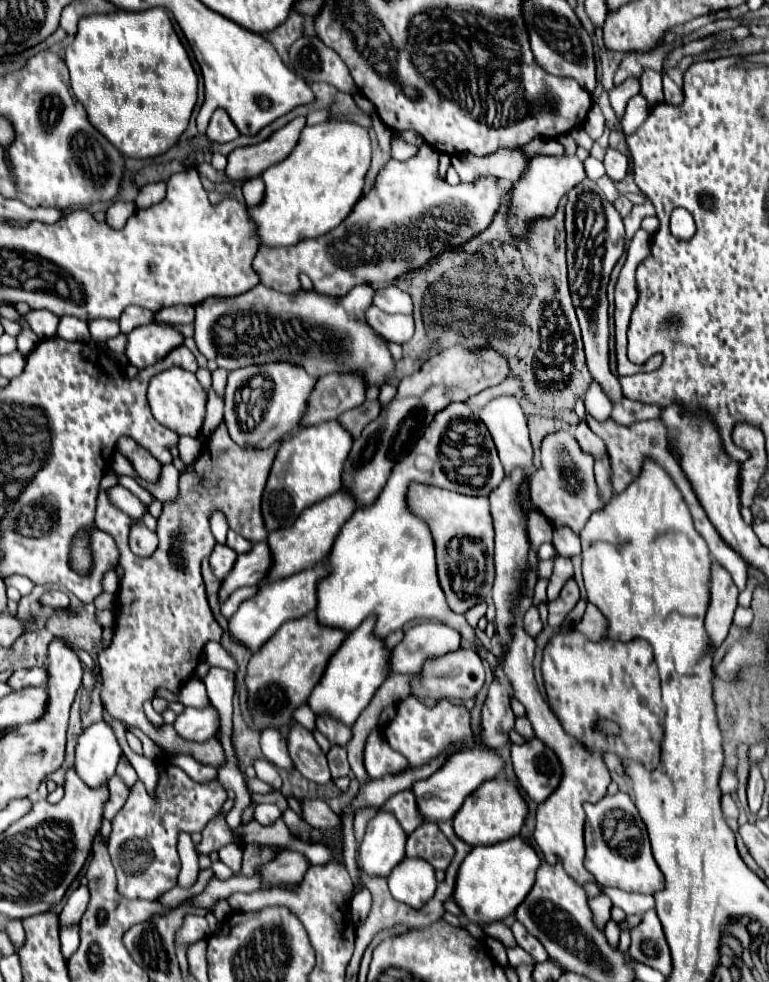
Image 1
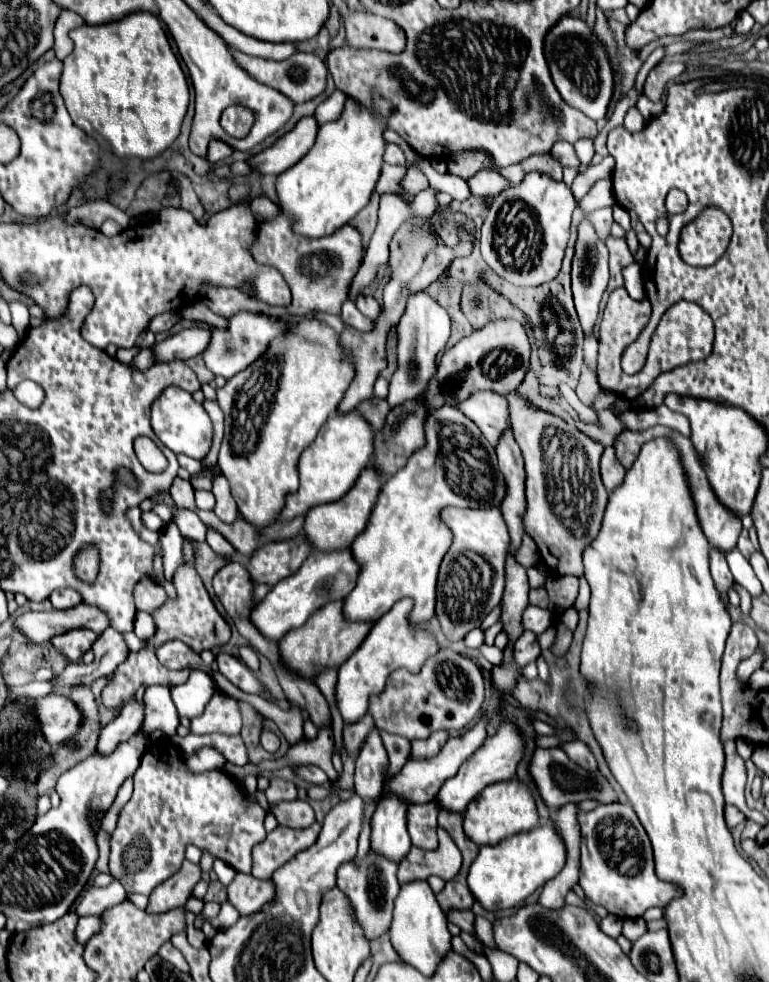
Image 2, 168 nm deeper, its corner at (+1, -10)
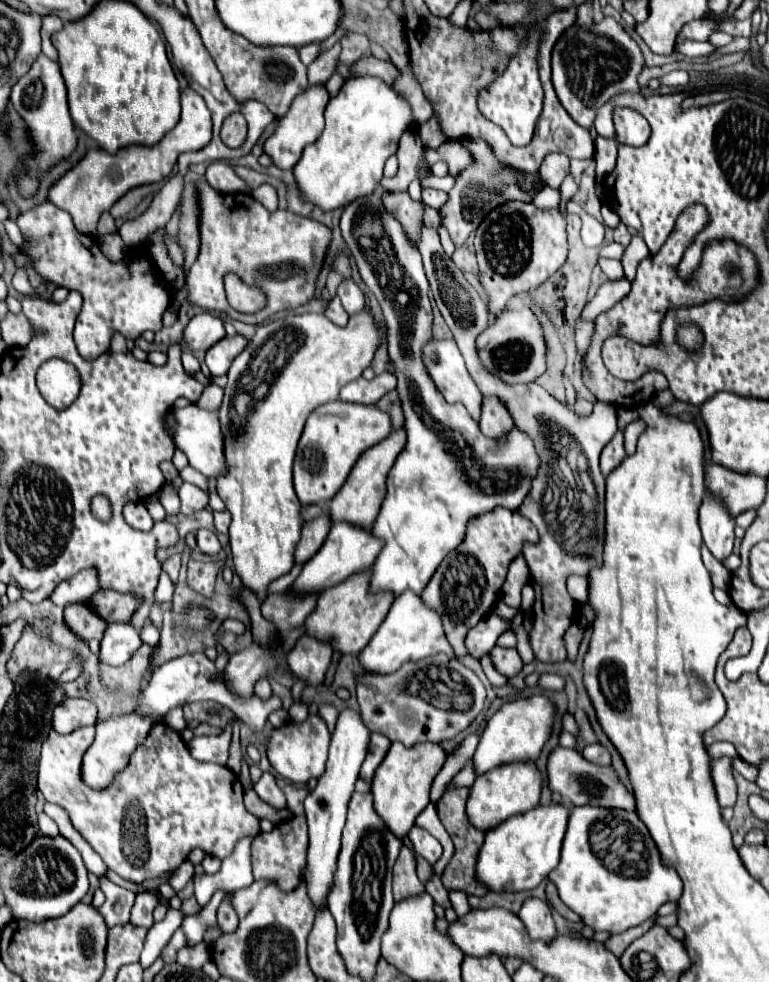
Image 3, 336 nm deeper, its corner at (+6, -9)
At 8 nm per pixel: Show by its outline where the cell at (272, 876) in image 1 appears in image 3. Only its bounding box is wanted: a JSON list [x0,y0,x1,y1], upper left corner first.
[218,892,238,932]

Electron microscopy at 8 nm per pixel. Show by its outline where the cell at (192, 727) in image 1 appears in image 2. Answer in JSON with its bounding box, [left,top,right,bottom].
[191,691,241,735]

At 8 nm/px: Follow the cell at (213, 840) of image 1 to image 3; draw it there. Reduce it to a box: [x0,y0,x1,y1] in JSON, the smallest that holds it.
[130,890,160,928]

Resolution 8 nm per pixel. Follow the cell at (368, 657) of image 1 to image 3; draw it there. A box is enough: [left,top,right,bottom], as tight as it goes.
[358,592,455,674]

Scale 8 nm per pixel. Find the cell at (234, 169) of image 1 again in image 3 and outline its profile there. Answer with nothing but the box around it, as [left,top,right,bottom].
[264,84,328,170]

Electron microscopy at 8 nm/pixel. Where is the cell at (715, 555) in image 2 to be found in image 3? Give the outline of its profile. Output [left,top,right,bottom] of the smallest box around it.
[700,492,734,562]

